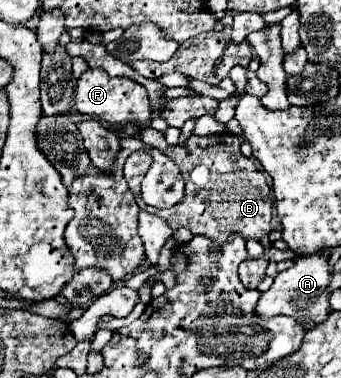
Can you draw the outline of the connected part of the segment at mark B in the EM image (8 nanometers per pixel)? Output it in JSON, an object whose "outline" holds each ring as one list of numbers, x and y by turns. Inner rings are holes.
{"outline":[[222,132,222,134,214,134,214,136,204,136,204,138,190,136,184,146,168,146,164,150,164,154,178,164,178,168,186,180,186,194,170,210,150,208,148,204,144,204,142,196,136,198,138,206,150,214,164,218,168,222,168,226,174,230,188,228,194,236,196,234,212,236,212,240,218,246,224,244,232,234,242,234,246,240,248,238,260,240,264,234,270,234,272,208,274,208,272,194,270,194,272,190,266,182,264,172,258,168,256,160,242,156,240,146,244,144,244,140,246,140,244,134,234,136,230,132],[198,164,204,164,210,168,210,182,202,188,192,184,192,180,190,180,190,172],[230,188,232,188,232,196,230,196]]}

